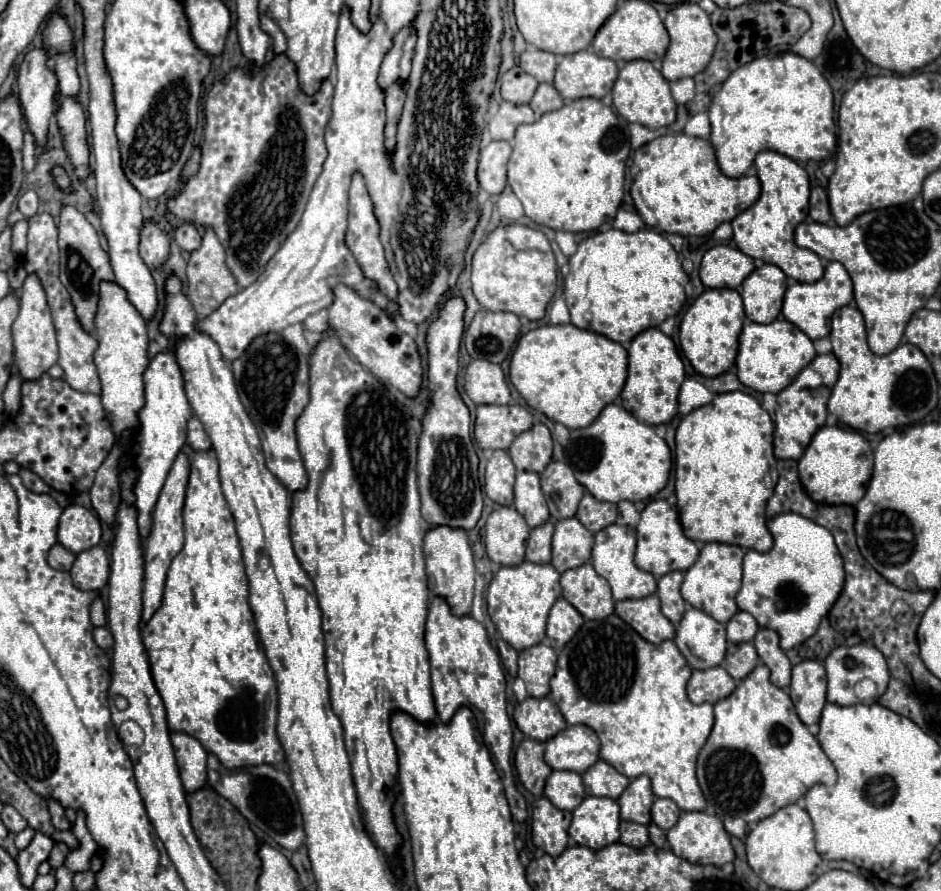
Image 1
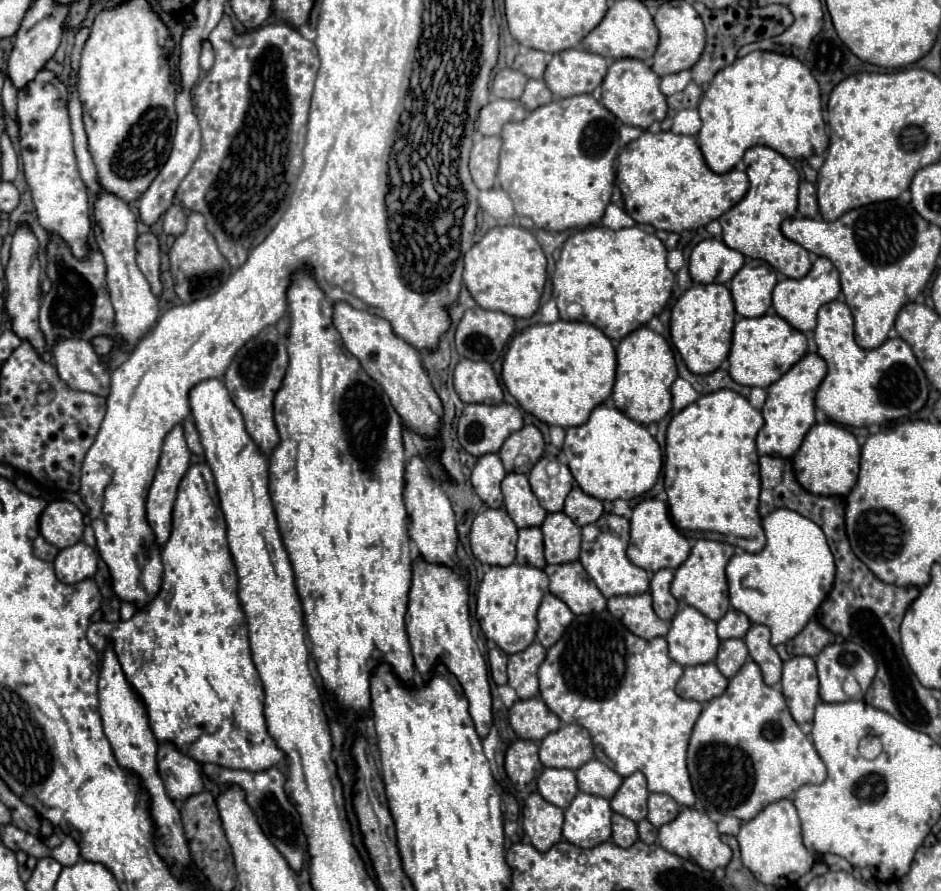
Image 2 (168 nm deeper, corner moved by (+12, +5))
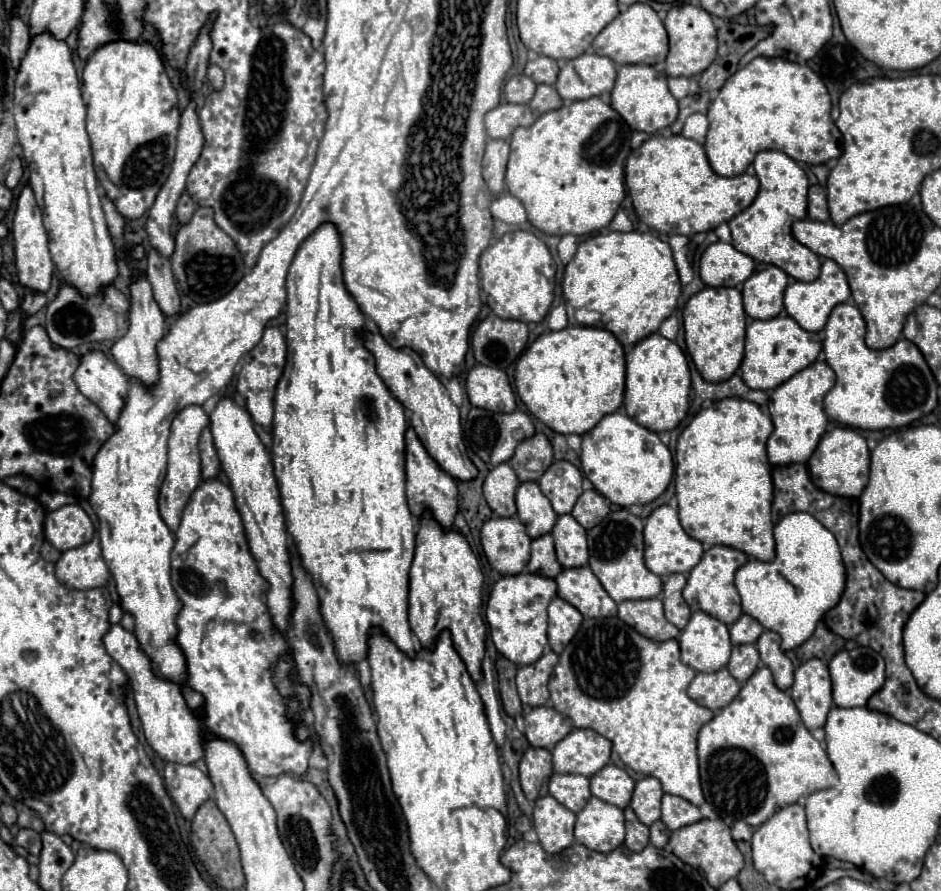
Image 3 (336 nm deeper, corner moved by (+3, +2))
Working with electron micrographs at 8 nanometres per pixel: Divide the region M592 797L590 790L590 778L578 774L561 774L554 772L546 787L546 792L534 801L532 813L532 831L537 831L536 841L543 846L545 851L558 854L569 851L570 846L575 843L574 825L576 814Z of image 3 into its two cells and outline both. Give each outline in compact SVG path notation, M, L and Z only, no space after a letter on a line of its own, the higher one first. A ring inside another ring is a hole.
M554 772L548 780L546 793L573 813L578 814L592 797L590 778L584 775Z
M546 792L532 804L532 831L539 835L536 841L551 854L569 851L575 843L576 814Z

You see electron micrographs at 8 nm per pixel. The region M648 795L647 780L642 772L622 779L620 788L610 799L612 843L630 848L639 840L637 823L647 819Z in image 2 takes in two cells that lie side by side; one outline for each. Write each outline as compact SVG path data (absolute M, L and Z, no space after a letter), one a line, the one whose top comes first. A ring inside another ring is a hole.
M634 772L623 778L622 784L614 797L610 799L613 813L626 816L634 822L647 819L647 801L649 790L647 780L642 772Z
M612 813L611 829L611 842L622 848L630 848L639 840L637 822L621 814Z

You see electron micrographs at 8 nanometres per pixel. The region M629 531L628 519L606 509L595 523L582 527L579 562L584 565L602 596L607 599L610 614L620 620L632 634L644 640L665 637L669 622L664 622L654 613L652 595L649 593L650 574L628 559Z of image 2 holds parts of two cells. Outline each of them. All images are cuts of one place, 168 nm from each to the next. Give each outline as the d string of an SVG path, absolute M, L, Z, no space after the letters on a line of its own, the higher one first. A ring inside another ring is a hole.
M606 509L595 523L581 529L581 550L579 562L584 565L596 587L604 598L612 596L634 596L649 591L650 574L643 568L632 564L627 556L630 543L630 522Z
M649 591L634 596L612 596L607 599L607 609L632 634L644 640L665 637L669 630L669 622L664 622L654 613Z

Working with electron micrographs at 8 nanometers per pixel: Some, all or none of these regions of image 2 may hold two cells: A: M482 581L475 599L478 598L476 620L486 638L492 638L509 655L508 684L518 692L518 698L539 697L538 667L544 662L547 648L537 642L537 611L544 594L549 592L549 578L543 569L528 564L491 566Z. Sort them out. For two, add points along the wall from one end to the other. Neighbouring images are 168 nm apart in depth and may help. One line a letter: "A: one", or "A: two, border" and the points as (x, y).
A: two, border (535, 640), (520, 651), (509, 655)

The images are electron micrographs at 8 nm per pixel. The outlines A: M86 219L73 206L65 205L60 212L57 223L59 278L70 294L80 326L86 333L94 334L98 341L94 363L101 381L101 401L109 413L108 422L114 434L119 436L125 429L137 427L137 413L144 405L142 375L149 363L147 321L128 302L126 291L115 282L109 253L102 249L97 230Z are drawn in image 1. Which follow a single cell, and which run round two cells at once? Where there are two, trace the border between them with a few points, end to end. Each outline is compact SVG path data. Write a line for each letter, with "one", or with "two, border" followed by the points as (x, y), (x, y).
A: two, border (114, 282), (105, 280), (99, 286), (99, 299), (94, 318), (94, 333)

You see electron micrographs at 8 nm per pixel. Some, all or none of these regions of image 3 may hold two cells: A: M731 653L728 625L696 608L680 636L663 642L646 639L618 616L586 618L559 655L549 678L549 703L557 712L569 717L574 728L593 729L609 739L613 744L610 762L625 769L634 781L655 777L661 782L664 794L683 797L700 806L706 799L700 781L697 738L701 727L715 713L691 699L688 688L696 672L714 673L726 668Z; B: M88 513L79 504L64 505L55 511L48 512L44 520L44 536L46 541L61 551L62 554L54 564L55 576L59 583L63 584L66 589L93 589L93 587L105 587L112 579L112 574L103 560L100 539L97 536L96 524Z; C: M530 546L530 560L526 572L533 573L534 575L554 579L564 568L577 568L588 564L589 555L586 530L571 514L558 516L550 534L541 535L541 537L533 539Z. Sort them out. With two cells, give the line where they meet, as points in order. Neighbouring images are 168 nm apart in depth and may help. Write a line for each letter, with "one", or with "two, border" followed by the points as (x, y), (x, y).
A: two, border (678, 638), (680, 659), (696, 671)
B: two, border (96, 535), (90, 541), (62, 552)
C: two, border (550, 533), (553, 539), (556, 559), (564, 567)

